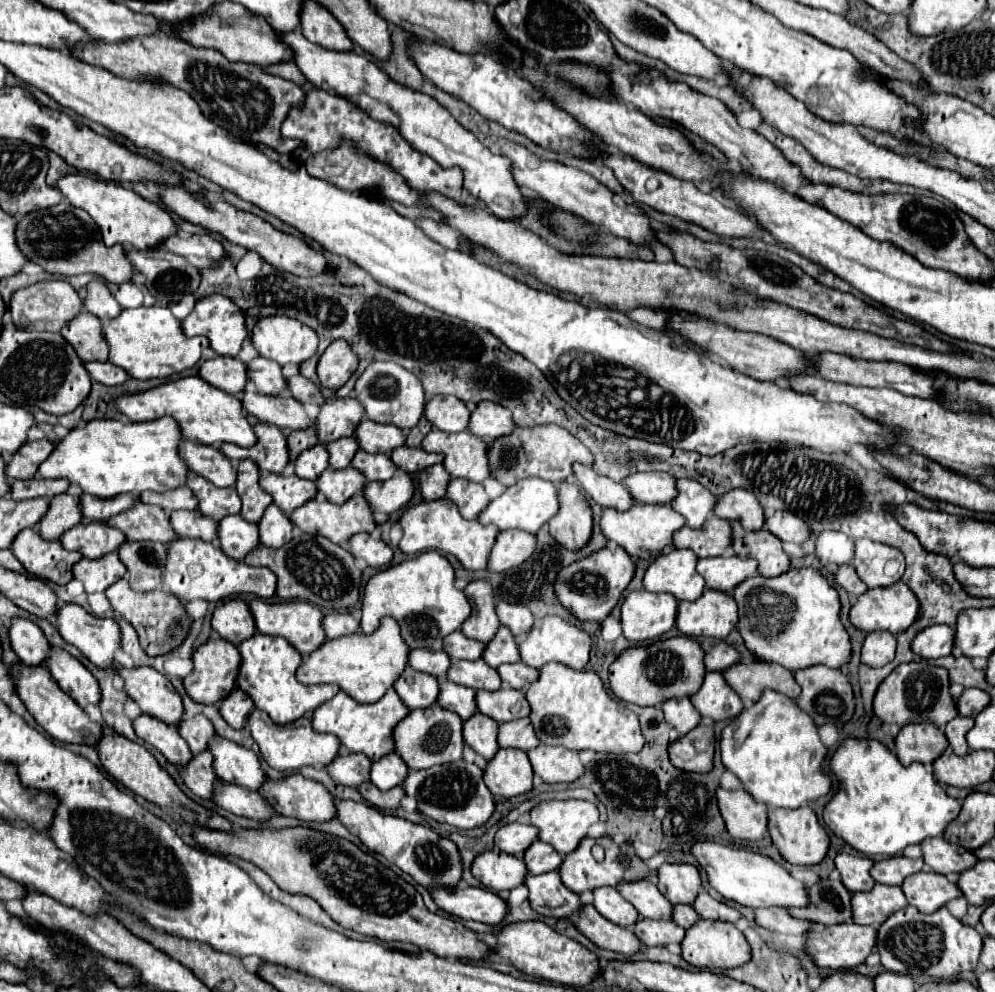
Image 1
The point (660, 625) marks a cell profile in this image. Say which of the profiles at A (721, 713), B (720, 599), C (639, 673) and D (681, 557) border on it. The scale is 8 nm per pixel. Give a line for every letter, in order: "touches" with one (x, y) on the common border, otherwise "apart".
A: apart
B: touches (676, 613)
C: touches (646, 641)
D: touches (662, 592)

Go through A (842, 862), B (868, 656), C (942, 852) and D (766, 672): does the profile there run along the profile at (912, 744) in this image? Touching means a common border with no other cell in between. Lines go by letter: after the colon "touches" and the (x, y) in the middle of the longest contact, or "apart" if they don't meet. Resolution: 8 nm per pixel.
A: apart
B: apart
C: apart
D: apart

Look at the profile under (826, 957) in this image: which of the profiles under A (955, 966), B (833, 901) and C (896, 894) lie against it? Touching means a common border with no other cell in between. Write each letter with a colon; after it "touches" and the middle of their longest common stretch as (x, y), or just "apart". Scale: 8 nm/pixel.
A: touches (875, 938)
B: touches (832, 924)
C: touches (863, 924)

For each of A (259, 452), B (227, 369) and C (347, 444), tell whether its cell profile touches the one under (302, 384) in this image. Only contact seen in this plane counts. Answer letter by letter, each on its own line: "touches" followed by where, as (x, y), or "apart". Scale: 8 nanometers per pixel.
A: apart
B: apart
C: apart

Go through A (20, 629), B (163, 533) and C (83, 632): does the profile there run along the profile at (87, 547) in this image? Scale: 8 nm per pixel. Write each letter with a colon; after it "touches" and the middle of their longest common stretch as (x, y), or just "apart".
A: apart
B: touches (117, 529)
C: apart

